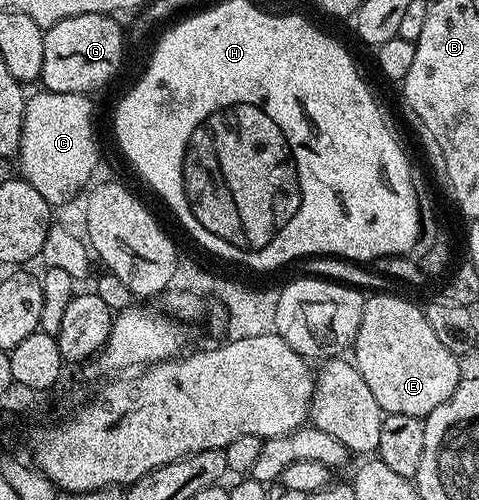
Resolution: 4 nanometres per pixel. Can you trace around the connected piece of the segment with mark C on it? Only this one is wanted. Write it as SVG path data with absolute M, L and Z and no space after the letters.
M43 89L26 99L20 148L16 155L17 173L44 200L55 208L85 191L90 176L100 160L98 142L94 139L94 106L84 94L65 94Z

